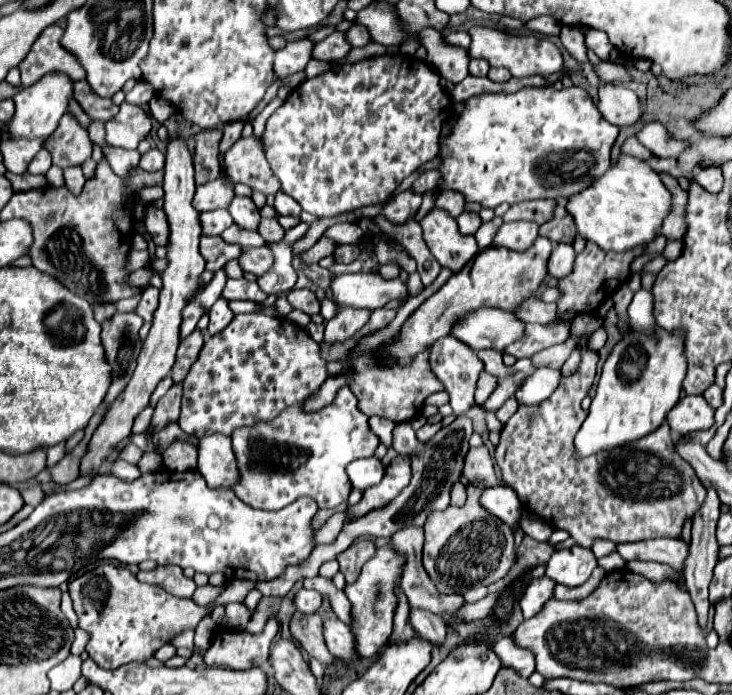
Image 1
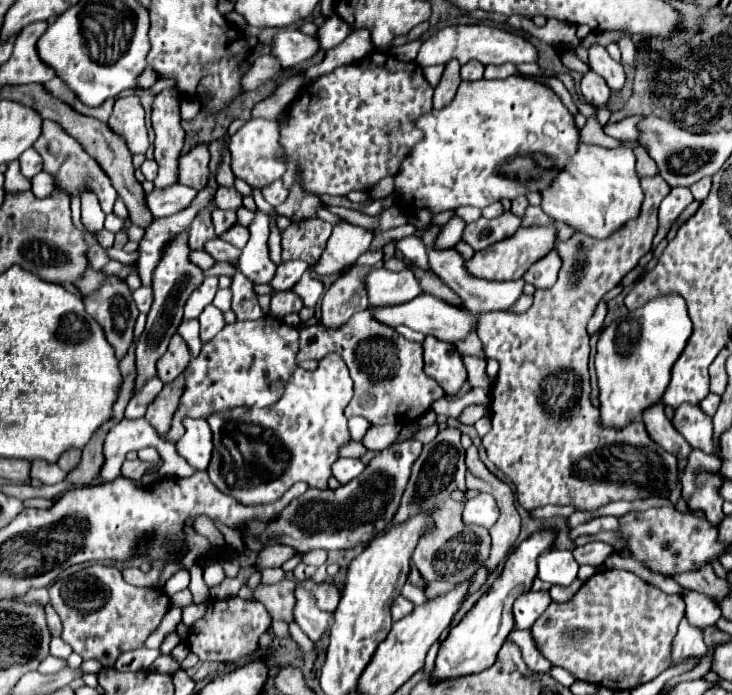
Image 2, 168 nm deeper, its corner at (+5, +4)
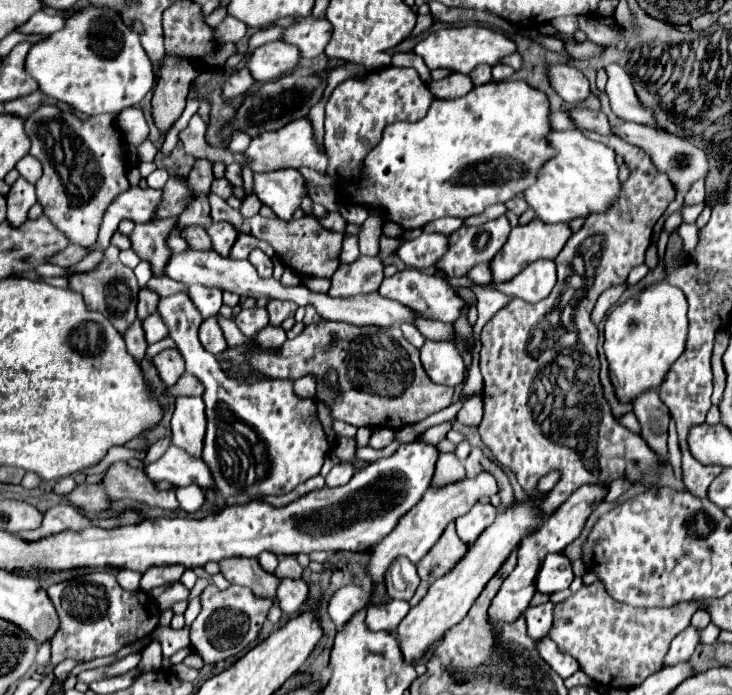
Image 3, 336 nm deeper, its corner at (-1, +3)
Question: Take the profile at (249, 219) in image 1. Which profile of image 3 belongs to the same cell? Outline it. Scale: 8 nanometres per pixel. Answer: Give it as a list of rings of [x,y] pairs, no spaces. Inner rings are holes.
[[[214,178],[210,192],[224,198],[224,200],[228,200],[232,196],[232,184],[226,178]]]

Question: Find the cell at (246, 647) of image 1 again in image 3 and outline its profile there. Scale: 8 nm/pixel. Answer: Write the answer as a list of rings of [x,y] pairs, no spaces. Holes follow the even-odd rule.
[[[210,584],[202,590],[200,604],[202,610],[190,628],[190,644],[206,664],[214,664],[240,654],[258,638],[258,632],[262,628],[262,622],[266,620],[272,600],[258,598],[248,588],[230,586],[222,592],[214,584]]]

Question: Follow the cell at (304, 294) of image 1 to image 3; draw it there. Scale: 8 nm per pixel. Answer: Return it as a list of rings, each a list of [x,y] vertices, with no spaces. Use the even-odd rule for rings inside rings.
[[[270,300],[268,304],[266,304],[266,310],[268,310],[268,316],[270,316],[270,322],[268,324],[272,324],[272,326],[280,326],[286,318],[290,318],[290,316],[294,316],[294,312],[296,312],[296,304],[292,304],[292,302],[282,302],[282,300]]]

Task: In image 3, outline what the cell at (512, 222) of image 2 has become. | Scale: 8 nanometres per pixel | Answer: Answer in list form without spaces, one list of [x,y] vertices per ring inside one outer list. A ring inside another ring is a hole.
[[[506,216],[482,226],[462,226],[448,236],[448,250],[436,262],[436,268],[448,276],[466,276],[476,264],[490,262],[506,244],[510,224]]]

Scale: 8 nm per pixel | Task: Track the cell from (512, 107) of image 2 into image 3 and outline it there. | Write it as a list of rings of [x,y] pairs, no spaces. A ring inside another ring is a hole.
[[[512,80],[476,86],[462,98],[432,100],[422,120],[394,122],[384,128],[382,140],[362,162],[354,196],[350,194],[346,202],[380,210],[384,220],[404,230],[424,228],[428,222],[444,216],[468,218],[484,212],[490,204],[504,204],[516,194],[522,194],[536,178],[540,164],[552,156],[552,148],[544,144],[544,136],[550,130],[548,112],[548,100],[540,90],[530,88],[526,82]]]

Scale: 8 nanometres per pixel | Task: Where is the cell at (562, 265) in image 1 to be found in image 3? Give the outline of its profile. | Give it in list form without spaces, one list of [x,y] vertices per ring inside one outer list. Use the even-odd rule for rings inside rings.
[[[536,260],[516,278],[496,284],[492,282],[494,290],[520,298],[524,302],[540,302],[544,300],[556,284],[556,264],[552,260]]]

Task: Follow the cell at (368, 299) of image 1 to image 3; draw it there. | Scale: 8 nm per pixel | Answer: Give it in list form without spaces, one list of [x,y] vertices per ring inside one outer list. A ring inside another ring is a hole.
[[[414,268],[396,272],[394,276],[384,278],[378,292],[380,292],[380,296],[384,296],[384,298],[388,298],[388,300],[396,300],[396,302],[400,302],[400,304],[406,306],[406,308],[412,308],[412,310],[418,312],[420,316],[426,316],[426,318],[430,318],[430,320],[450,322],[450,324],[454,324],[466,308],[472,308],[472,306],[474,306],[474,304],[466,302],[466,300],[464,300],[454,288],[450,288],[442,278],[424,274],[424,272],[414,270]]]

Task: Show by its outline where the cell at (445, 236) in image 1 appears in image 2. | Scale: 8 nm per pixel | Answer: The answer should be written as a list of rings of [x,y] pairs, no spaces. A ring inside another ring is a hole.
[[[428,227],[422,231],[422,243],[426,247],[428,253],[428,261],[430,261],[430,269],[462,299],[464,307],[474,311],[474,313],[488,313],[488,311],[508,311],[520,297],[522,297],[522,287],[524,281],[482,281],[482,279],[474,279],[466,273],[464,269],[464,259],[460,257],[460,253],[456,249],[438,249],[436,247],[436,239],[438,239],[440,227]]]

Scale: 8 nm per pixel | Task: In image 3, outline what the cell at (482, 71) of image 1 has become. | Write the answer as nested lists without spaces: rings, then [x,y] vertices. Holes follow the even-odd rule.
[[[480,64],[480,66],[476,66],[476,68],[470,72],[470,78],[472,78],[474,86],[492,82],[492,72],[490,72],[490,70],[492,70],[492,68],[490,68],[488,64]]]

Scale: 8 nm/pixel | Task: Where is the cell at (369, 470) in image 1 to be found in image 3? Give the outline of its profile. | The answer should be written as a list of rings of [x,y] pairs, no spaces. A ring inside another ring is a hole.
[[[342,462],[338,466],[334,466],[328,476],[326,476],[326,486],[328,488],[336,488],[336,486],[342,486],[342,484],[348,484],[348,480],[352,478],[354,474],[354,466],[348,464],[348,462]]]

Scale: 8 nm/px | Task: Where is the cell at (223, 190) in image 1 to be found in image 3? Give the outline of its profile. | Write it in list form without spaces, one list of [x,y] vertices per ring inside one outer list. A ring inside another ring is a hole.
[[[130,186],[126,192],[118,194],[106,208],[96,244],[102,250],[108,248],[110,238],[116,232],[120,220],[132,220],[134,224],[144,224],[152,220],[152,208],[156,208],[156,204],[160,204],[160,192],[152,188]]]

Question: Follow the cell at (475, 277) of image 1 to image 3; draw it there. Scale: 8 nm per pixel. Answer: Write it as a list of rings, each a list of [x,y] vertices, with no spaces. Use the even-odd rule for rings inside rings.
[[[534,218],[524,226],[516,226],[512,228],[508,242],[504,244],[504,248],[498,252],[496,260],[492,260],[490,268],[492,268],[492,280],[494,282],[506,282],[512,280],[516,274],[520,274],[528,264],[546,258],[546,260],[554,260],[558,256],[558,252],[564,248],[564,244],[568,242],[568,238],[572,236],[572,230],[568,224],[544,224],[542,220]]]

